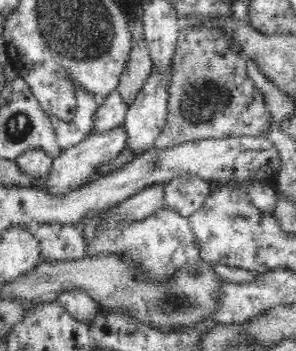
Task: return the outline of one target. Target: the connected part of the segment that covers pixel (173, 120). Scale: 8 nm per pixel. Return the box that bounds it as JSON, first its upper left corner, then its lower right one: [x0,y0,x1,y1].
[152,26,275,148]

